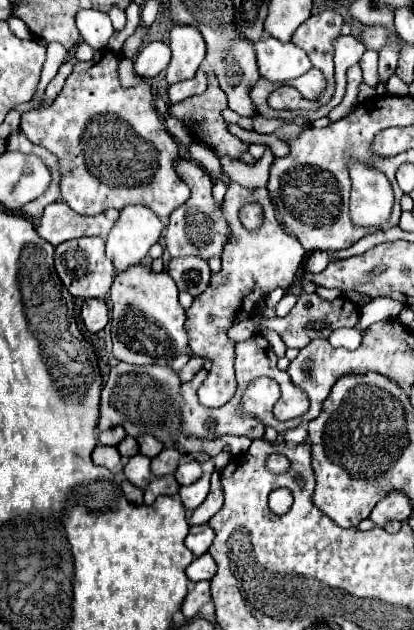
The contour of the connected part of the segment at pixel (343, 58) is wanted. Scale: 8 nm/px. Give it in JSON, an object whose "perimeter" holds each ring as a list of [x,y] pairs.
{"perimeter":[[[351,35],[349,37],[339,37],[335,41],[335,47],[337,47],[335,49],[335,93],[333,93],[333,97],[331,97],[331,101],[327,105],[323,105],[323,107],[319,107],[315,111],[305,111],[305,117],[309,121],[315,121],[319,117],[327,117],[327,113],[341,103],[341,99],[345,95],[345,83],[347,83],[345,71],[351,65],[359,63],[359,59],[361,59],[361,55],[365,51],[363,45],[359,43],[359,39],[351,37]]]}

